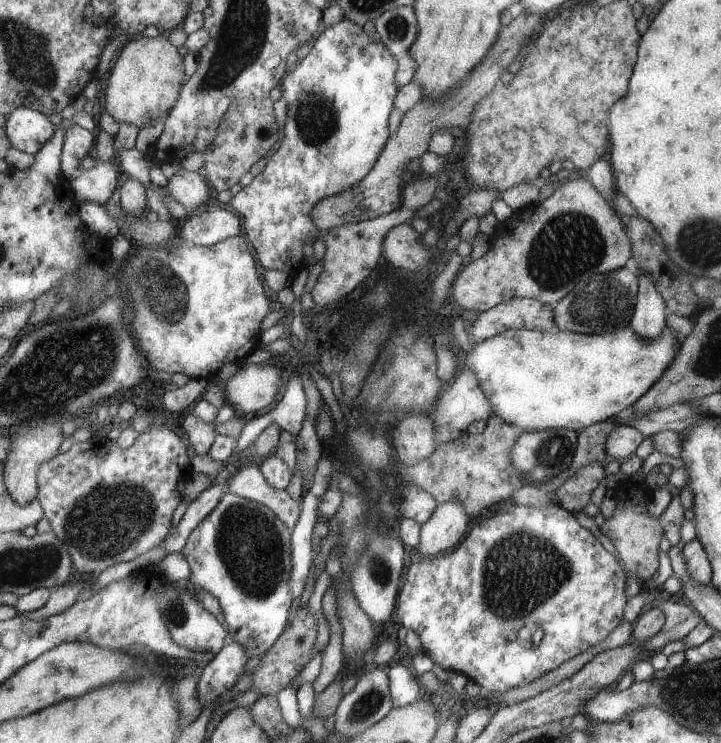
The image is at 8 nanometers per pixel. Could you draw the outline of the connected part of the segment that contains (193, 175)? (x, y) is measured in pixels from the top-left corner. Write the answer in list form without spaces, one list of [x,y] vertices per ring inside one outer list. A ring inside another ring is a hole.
[[[180,169],[168,179],[164,188],[166,193],[180,203],[188,214],[203,210],[212,196],[202,171],[188,172],[188,170]]]

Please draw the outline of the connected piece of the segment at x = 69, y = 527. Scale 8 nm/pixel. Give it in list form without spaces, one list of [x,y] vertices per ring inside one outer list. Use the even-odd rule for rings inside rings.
[[[166,426],[139,433],[130,448],[120,448],[114,441],[93,434],[86,442],[76,442],[68,452],[44,462],[39,470],[38,501],[52,531],[68,548],[73,572],[100,575],[110,566],[152,550],[169,536],[173,512],[183,501],[182,490],[192,473],[187,445],[180,434]]]

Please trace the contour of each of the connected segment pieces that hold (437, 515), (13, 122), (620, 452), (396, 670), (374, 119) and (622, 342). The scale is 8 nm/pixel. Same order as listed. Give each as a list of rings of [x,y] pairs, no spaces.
[[[460,502],[437,506],[427,522],[421,525],[421,540],[416,556],[434,557],[454,549],[468,535],[469,515]]]
[[[18,106],[6,116],[4,132],[19,151],[38,154],[38,150],[55,134],[55,125],[40,111]]]
[[[620,426],[616,430],[612,430],[610,436],[606,438],[604,452],[606,452],[608,460],[611,461],[616,461],[618,458],[620,460],[631,458],[645,438],[640,430],[636,430],[632,426]]]
[[[391,663],[386,671],[393,707],[408,706],[420,699],[420,686],[412,670],[402,664]]]
[[[343,19],[334,26],[322,29],[309,49],[284,76],[280,90],[289,106],[284,138],[278,150],[269,156],[264,170],[228,202],[244,219],[248,243],[256,250],[260,265],[266,271],[280,270],[294,278],[304,267],[304,246],[317,240],[318,228],[312,222],[314,206],[322,198],[354,188],[364,176],[370,174],[390,137],[388,118],[392,112],[392,102],[398,97],[396,68],[398,62],[382,42],[374,42],[364,34],[362,26]]]
[[[629,325],[624,330],[608,334],[580,334],[568,331],[534,331],[511,329],[487,340],[473,344],[460,360],[460,371],[470,368],[486,394],[492,416],[502,418],[523,431],[537,432],[551,429],[572,430],[582,433],[588,426],[609,421],[622,410],[633,406],[666,372],[674,362],[681,343],[678,332],[666,326],[658,338],[640,338]]]

